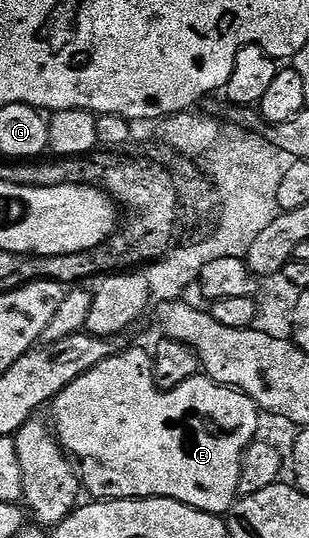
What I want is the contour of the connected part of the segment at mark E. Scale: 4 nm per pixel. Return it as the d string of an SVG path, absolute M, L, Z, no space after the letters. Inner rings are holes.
M131 347L69 383L65 391L57 394L50 409L55 416L53 432L59 444L77 462L82 488L100 501L164 497L206 513L226 515L239 497L243 452L260 436L261 410L241 390L219 385L206 375L189 379L176 389L159 389L153 375L151 353Z

